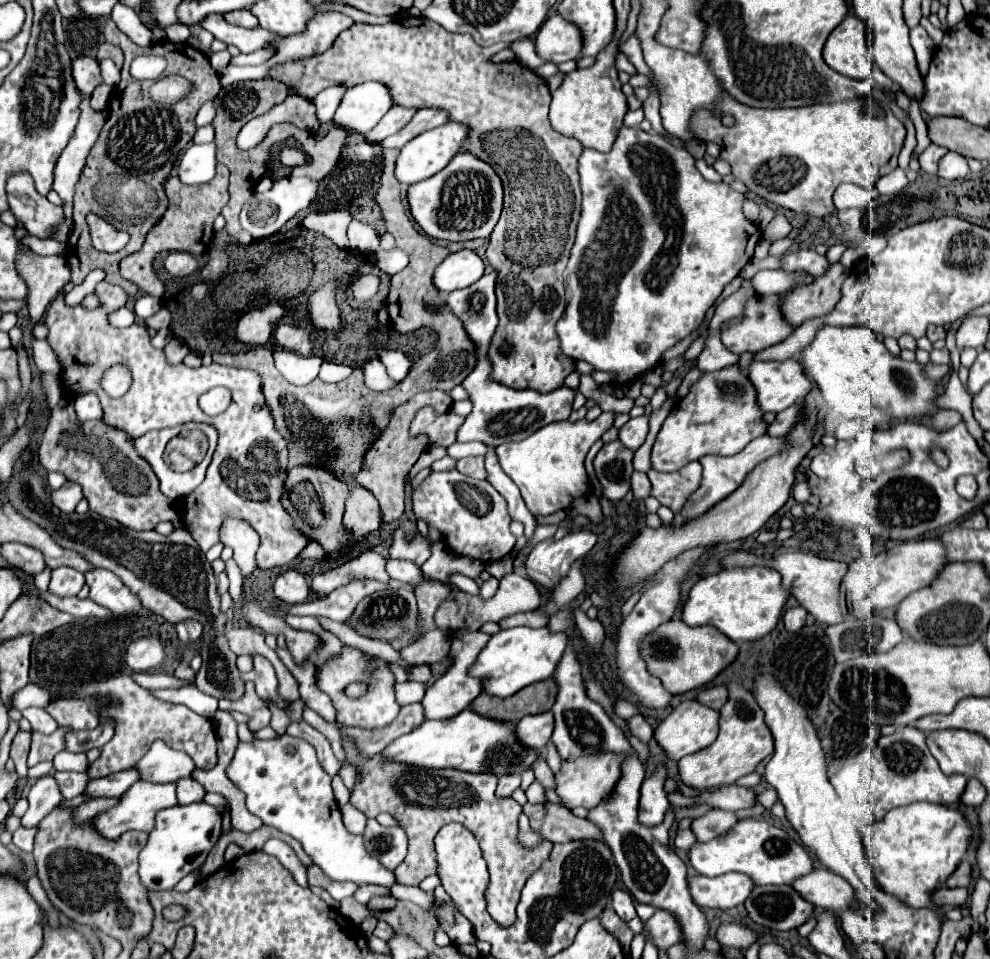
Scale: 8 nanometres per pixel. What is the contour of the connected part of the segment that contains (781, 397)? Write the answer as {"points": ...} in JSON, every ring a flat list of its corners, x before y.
{"points":[[754,360,748,376,758,390,758,404,762,412,782,412,788,406,802,402,812,390,812,380,804,374,802,366,794,360]]}

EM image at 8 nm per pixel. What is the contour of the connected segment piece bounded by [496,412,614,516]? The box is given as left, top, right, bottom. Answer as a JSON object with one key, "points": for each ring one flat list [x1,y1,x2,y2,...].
{"points":[[602,412,594,422,554,422,520,442,506,442,496,448,502,470,520,488,522,498,534,516,548,516,566,510,574,498,590,492,584,458,590,446,612,426,612,420,612,412]]}

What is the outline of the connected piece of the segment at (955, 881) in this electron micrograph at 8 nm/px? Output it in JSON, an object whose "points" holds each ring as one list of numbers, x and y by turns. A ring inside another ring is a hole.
{"points":[[962,860,956,866,956,870,952,872,952,876,946,880,946,886,950,886,950,888,954,888,954,886,970,886,970,880,972,880,972,876,970,876,970,862]]}

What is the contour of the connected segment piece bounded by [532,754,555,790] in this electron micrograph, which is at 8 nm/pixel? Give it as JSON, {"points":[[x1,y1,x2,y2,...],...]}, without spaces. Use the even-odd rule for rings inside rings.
{"points":[[541,754,539,755,539,758,534,762,532,769,538,782,540,782,546,789,554,790,555,782,553,772]]}

